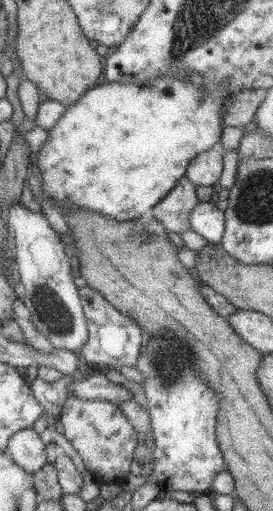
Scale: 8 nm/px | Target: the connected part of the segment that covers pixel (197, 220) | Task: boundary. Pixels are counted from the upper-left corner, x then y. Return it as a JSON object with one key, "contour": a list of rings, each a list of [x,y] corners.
{"contour":[[[198,202],[190,212],[190,231],[211,244],[220,244],[224,233],[224,212],[208,202]]]}

